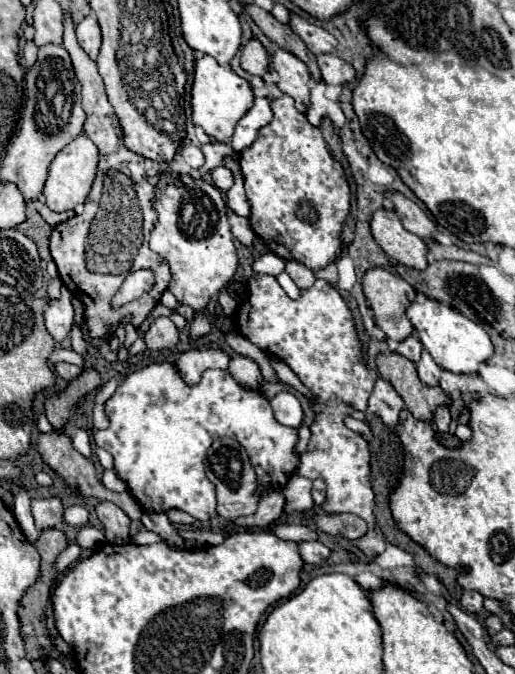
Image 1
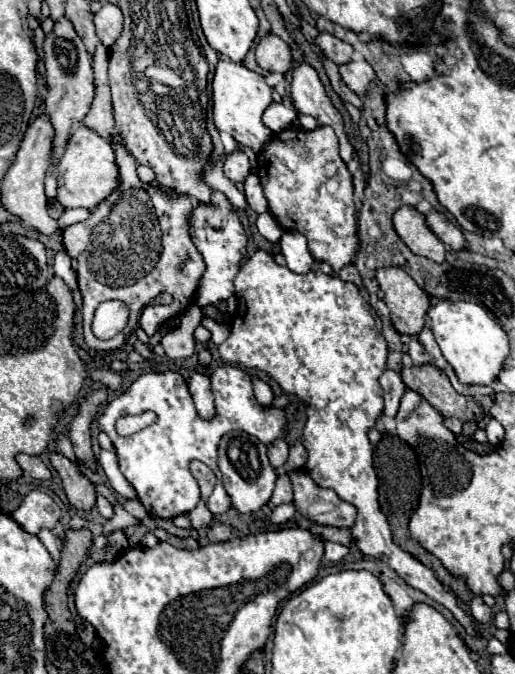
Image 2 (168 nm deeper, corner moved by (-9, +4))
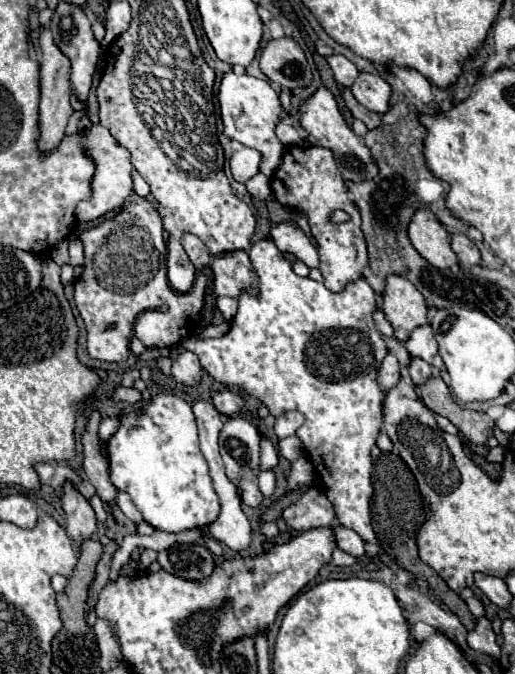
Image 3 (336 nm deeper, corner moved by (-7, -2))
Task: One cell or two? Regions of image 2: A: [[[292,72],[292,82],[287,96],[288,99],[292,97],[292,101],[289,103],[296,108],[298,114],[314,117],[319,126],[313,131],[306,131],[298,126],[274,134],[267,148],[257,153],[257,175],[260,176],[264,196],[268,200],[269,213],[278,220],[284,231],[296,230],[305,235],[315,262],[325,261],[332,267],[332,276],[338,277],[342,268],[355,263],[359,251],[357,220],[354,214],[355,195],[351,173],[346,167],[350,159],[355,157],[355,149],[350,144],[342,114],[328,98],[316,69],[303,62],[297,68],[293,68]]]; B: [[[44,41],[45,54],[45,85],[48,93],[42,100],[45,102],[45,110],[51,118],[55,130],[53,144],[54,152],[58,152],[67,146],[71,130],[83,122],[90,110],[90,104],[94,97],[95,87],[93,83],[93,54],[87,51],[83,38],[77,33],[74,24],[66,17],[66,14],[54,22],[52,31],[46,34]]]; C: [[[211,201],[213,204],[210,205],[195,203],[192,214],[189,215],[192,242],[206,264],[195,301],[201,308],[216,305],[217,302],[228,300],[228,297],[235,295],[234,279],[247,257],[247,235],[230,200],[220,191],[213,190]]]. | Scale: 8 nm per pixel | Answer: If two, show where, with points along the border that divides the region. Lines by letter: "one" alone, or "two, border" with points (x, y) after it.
A: two, border (318, 126), (328, 125), (334, 131), (335, 137), (338, 140), (339, 156), (346, 163)
B: one
C: one

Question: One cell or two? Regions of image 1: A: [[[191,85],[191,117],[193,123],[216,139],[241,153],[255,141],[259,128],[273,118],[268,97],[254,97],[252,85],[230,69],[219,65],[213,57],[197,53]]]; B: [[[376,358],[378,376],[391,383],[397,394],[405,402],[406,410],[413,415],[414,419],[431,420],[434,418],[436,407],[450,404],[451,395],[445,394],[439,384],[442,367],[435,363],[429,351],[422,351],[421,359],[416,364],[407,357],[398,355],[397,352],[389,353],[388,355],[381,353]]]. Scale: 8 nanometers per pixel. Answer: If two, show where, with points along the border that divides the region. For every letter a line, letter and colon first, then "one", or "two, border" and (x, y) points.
A: two, border (254, 97), (252, 105), (238, 119), (228, 143)
B: two, border (416, 364), (416, 373), (424, 384), (428, 387), (439, 386)

